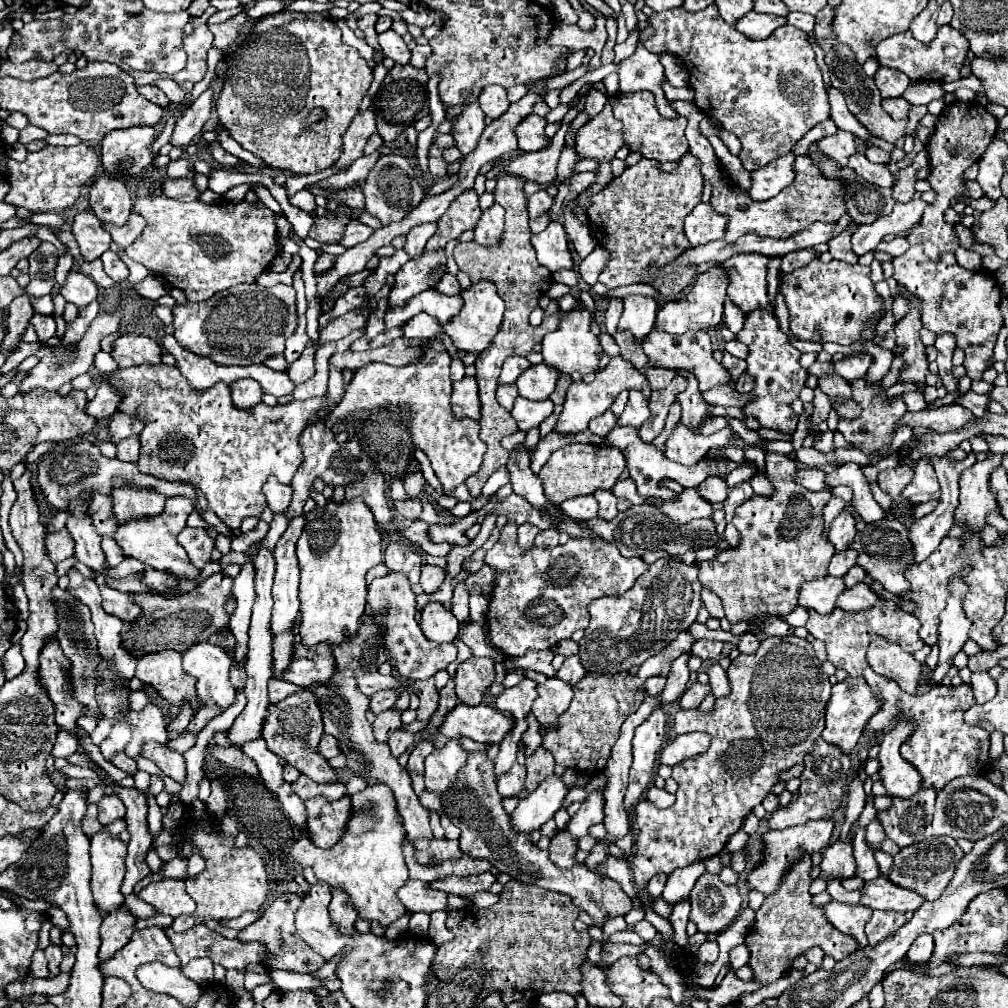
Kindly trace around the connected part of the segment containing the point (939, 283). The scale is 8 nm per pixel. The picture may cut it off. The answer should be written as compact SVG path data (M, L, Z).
M909 247L901 257L895 257L893 267L893 277L923 301L923 327L933 331L935 335L955 335L957 347L961 347L967 355L965 367L969 377L981 379L993 355L997 333L1003 327L1003 315L999 311L1001 289L996 279L989 273L963 269L951 253L943 253L937 261L931 261L921 247Z

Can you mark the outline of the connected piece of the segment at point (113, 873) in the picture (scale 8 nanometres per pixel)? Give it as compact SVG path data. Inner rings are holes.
M105 829L91 837L91 889L95 907L101 913L115 911L123 901L121 885L125 877L127 847L119 837L109 835Z

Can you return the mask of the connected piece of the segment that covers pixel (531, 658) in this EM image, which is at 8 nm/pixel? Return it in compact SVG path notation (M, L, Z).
M529 649L523 657L515 657L515 659L505 659L503 665L505 665L505 671L513 671L517 667L523 667L523 669L533 669L537 673L545 673L547 677L555 677L555 669L551 667L551 659L553 659L553 653L551 649L543 649L543 651L533 651Z

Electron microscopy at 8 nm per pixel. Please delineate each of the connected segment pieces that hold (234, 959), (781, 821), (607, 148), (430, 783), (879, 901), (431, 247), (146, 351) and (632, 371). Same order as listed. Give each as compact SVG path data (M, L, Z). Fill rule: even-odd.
M195 925L193 929L189 929L187 933L175 933L171 927L167 927L167 937L171 939L175 953L181 957L181 965L187 965L193 957L211 957L213 963L223 965L225 969L237 969L237 971L245 971L247 965L255 963L255 965L267 965L267 961L271 959L271 955L263 955L263 945L259 943L243 943L239 939L227 939L223 935L219 935L217 931L211 931L205 925Z
M821 737L815 741L815 747L811 753L807 753L803 761L803 775L801 775L801 787L799 787L799 797L791 801L787 807L777 809L769 817L769 829L783 829L791 825L801 825L807 819L823 819L823 817L833 817L835 811L841 809L847 785L851 781L851 761L845 753L841 753L835 745L825 743ZM829 763L839 763L839 767L831 767Z
M609 97L603 111L589 119L579 131L577 131L577 151L583 157L595 157L601 161L599 165L599 175L609 177L611 175L611 165L609 161L615 157L619 147L623 145L621 137L621 121L613 117L613 105L617 97Z
M463 737L449 739L441 749L435 749L425 759L425 787L431 793L445 793L457 781L457 773L467 763L467 749L461 743Z
M877 877L873 881L867 881L863 887L863 897L861 897L861 905L871 907L871 909L893 909L893 911L915 911L917 907L921 907L921 903L925 901L925 897L919 897L919 893L911 891L911 889L903 889L891 881L887 881L887 877Z
M469 189L467 193L461 193L451 207L447 209L447 213L441 217L441 221L437 223L437 233L427 241L425 251L437 251L437 249L445 249L447 241L457 239L463 231L473 229L475 223L481 217L479 205L477 205L477 193L473 189Z
M129 333L129 335L121 335L115 341L111 355L121 369L127 369L137 365L159 365L163 349L151 337Z
M613 357L609 361L609 365L595 375L595 379L591 383L575 381L575 383L569 385L561 417L559 417L559 421L557 421L557 425L555 425L553 431L561 433L561 435L577 435L577 433L585 431L587 425L589 425L589 421L593 417L597 417L597 415L605 413L613 405L615 397L621 391L625 391L625 389L639 389L641 391L643 385L645 385L645 381L647 381L647 377L643 377L643 373L639 373L631 363L627 363L623 357Z

